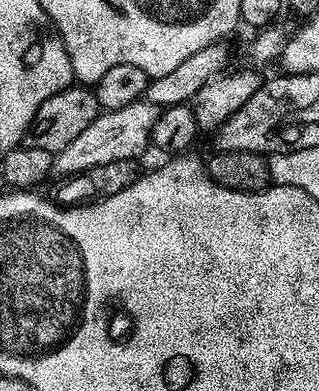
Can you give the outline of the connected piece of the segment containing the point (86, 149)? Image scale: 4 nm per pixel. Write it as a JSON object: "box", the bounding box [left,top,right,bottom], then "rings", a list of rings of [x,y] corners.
{"box":[52,102,160,178],"rings":[[[139,102],[124,106],[120,110],[103,111],[64,150],[53,153],[52,173],[58,178],[78,176],[92,170],[92,166],[105,166],[108,162],[138,160],[145,148],[151,147],[150,135],[160,109],[149,102]]]}

